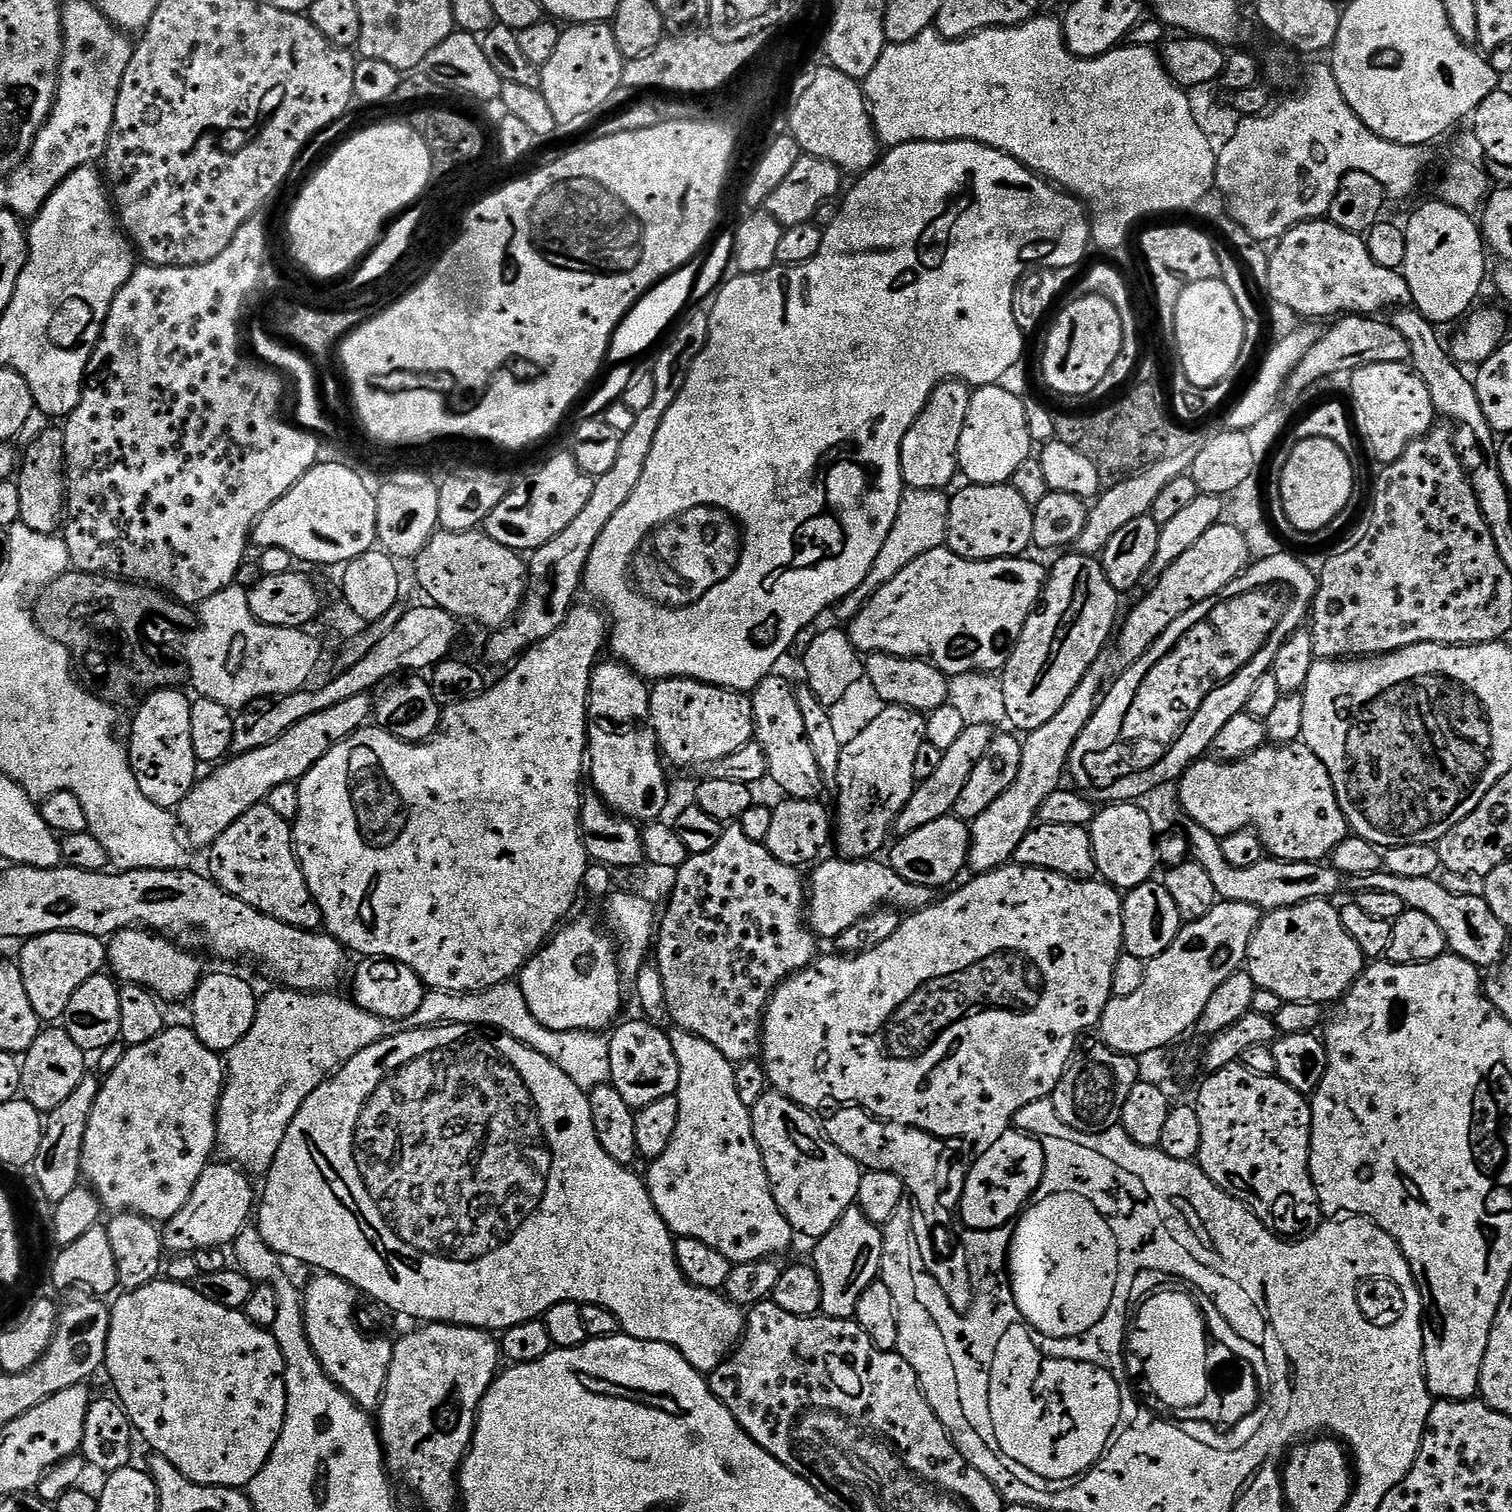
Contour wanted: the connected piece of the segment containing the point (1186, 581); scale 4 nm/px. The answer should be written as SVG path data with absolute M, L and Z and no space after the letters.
M1232 522L1216 524L1178 562L1174 562L1162 575L1155 577L1152 589L1133 606L1128 612L1128 617L1123 617L1118 628L1118 635L1114 640L1116 652L1120 655L1121 665L1133 664L1141 660L1154 646L1156 639L1186 610L1190 610L1195 604L1206 602L1214 594L1218 594L1234 578L1244 573L1250 563L1248 543L1244 534L1235 527Z

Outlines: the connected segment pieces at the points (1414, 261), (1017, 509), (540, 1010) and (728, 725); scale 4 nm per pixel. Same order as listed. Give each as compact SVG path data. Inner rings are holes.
M1433 198L1429 204L1414 209L1412 217L1408 220L1408 225L1403 225L1406 258L1402 274L1410 286L1412 304L1416 311L1421 312L1431 324L1443 326L1443 324L1450 323L1451 320L1457 319L1456 321L1459 321L1461 318L1467 317L1477 303L1477 301L1475 302L1476 295L1479 294L1480 287L1484 284L1486 245L1481 225L1477 221L1475 224L1472 220L1475 219L1469 213L1458 210L1439 198Z
M1011 483L1006 484L968 484L964 486L961 492L951 493L948 502L948 538L946 541L946 546L954 554L958 554L962 558L967 560L1006 560L1009 558L1020 558L1025 555L1024 552L1027 548L1031 549L1033 547L1032 535L1034 534L1034 518L1032 513L1034 511L1033 505L1026 502L1026 498L1022 498L1018 495L1018 490L1012 488Z
M588 920L571 924L561 927L536 956L530 958L530 962L520 972L518 983L530 1006L530 1014L534 1014L534 1018L538 1018L542 1026L550 1026L550 1030L603 1033L613 1027L612 1019L620 1012L620 999L624 996L623 990L625 991L620 979L618 948L613 937L603 927L595 928Z
M686 678L657 680L650 688L650 714L656 743L663 759L669 765L677 764L680 768L696 768L699 764L705 766L717 764L722 758L734 754L734 750L742 750L742 746L753 743L754 740L756 719L751 695L734 692L728 686L703 684L701 680Z

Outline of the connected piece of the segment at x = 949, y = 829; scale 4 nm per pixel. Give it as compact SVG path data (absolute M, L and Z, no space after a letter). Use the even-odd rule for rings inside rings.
M949 814L914 830L908 836L899 837L895 841L897 844L891 845L893 848L890 863L899 876L906 878L906 882L918 882L918 886L944 890L955 885L956 875L968 868L971 841L972 833L969 825L959 820L955 814ZM947 884L952 885L947 886Z

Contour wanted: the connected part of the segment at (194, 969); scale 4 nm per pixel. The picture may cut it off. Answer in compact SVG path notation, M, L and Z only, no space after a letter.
M125 928L111 937L107 945L108 959L111 971L117 981L124 984L141 984L149 992L155 992L161 1001L184 1000L187 1001L196 991L202 979L200 960L175 948L171 939L143 928Z

